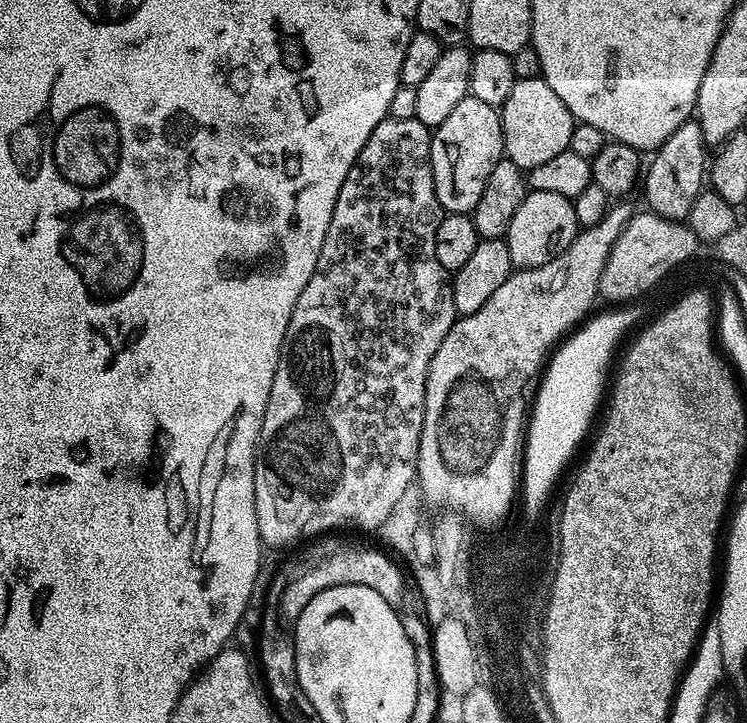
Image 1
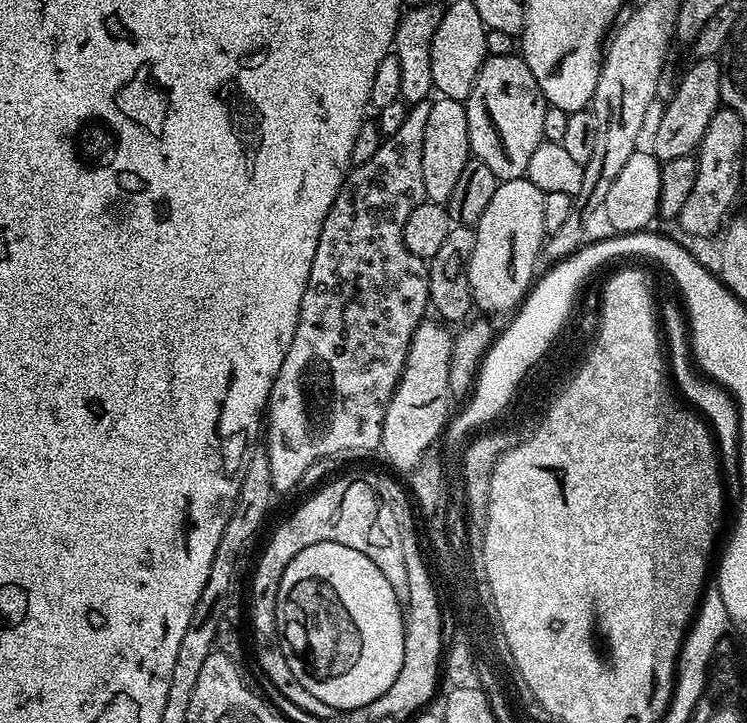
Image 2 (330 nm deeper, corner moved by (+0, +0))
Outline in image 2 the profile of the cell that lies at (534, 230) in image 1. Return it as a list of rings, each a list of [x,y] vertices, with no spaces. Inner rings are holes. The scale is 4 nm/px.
[[[527,178],[497,183],[486,214],[474,225],[476,241],[474,254],[470,254],[468,277],[473,305],[484,311],[481,313],[511,313],[528,295],[534,283],[532,271],[536,268],[536,259],[541,259],[546,239],[542,226],[544,194]]]

